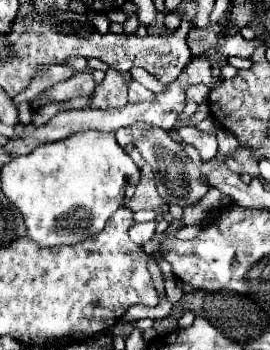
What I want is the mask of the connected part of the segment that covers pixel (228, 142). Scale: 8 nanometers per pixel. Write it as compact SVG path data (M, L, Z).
M220 129L216 137L218 137L218 153L220 153L222 157L230 157L232 151L238 147L236 137L232 137L232 133L228 133L228 131L224 131L224 129Z

